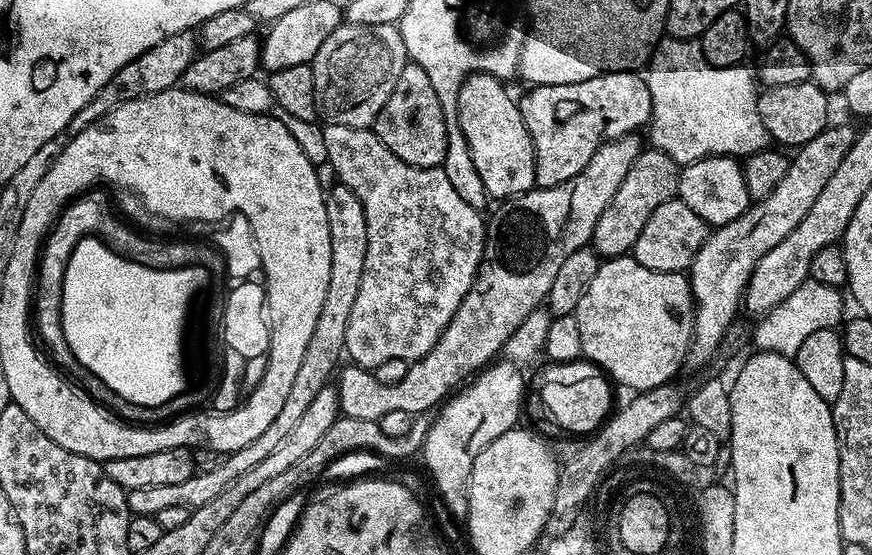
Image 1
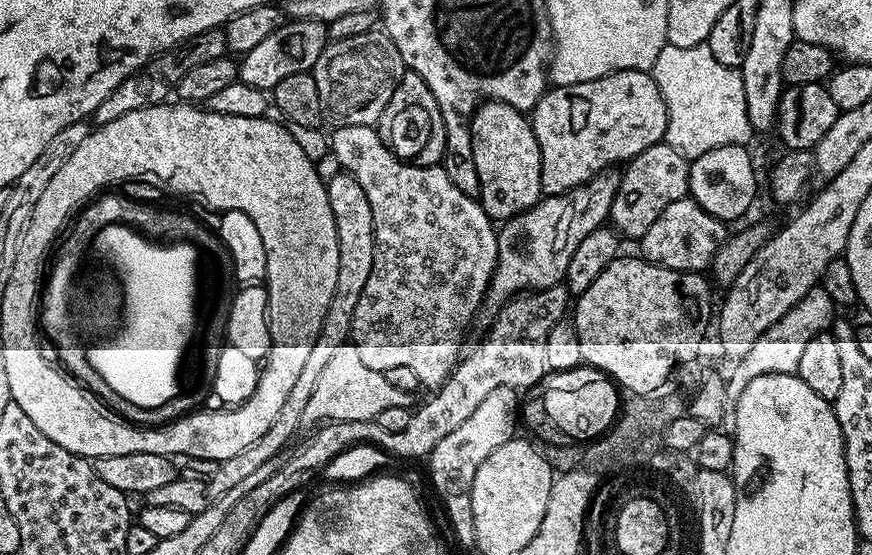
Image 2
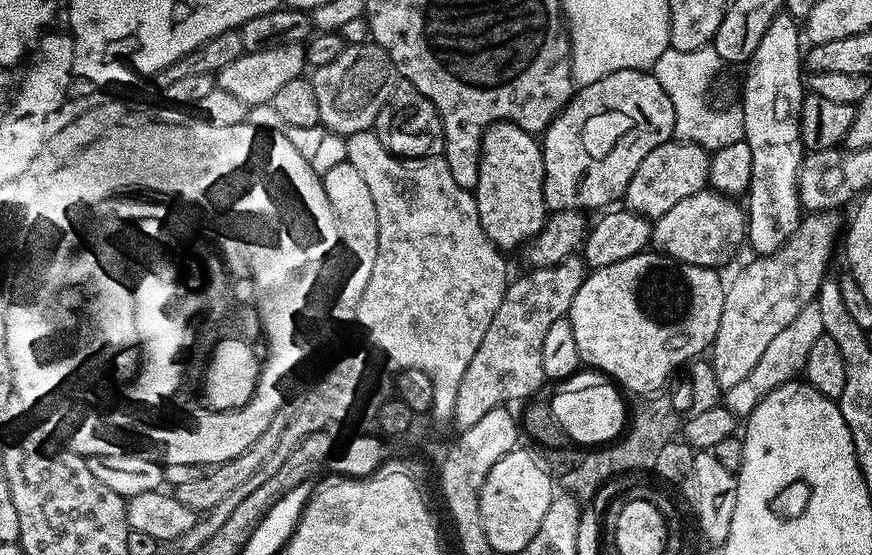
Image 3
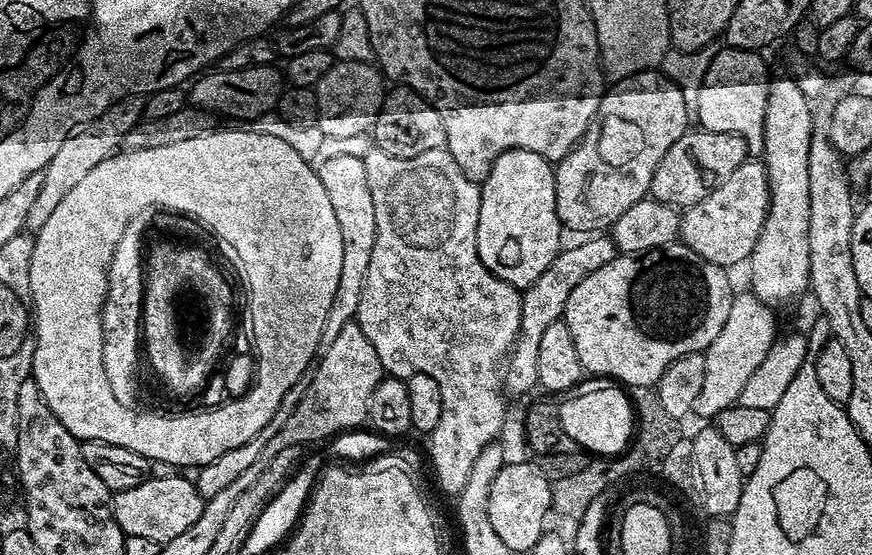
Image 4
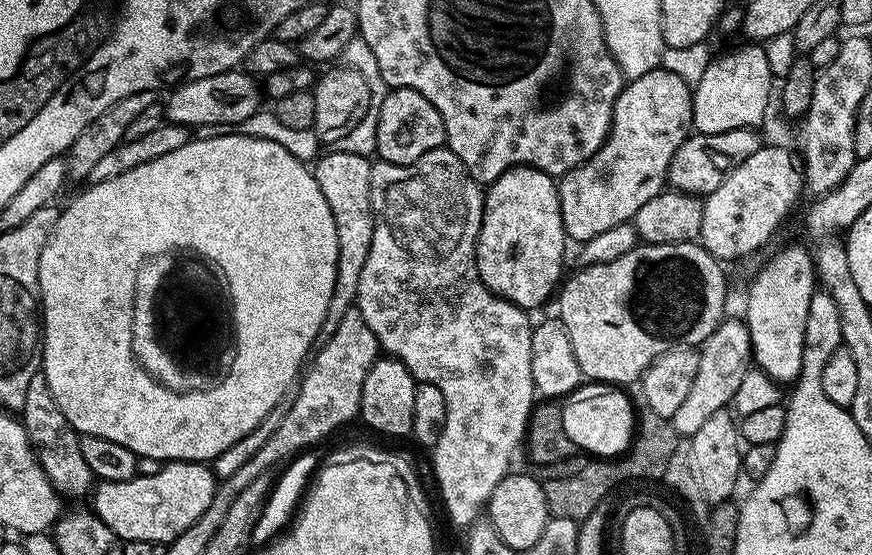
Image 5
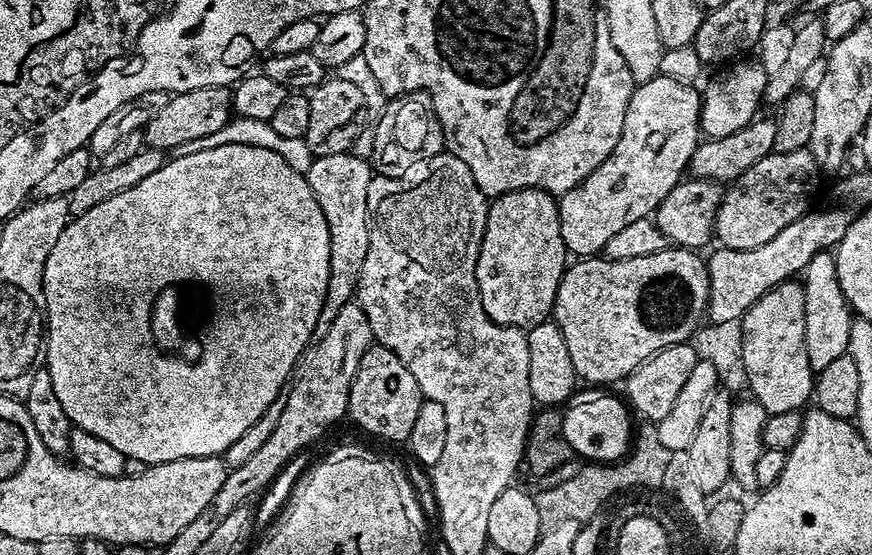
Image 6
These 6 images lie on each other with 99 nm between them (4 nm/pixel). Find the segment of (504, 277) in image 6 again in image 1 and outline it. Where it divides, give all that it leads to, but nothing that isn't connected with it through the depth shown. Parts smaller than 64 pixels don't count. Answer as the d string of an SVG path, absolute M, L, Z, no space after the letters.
M485 72L470 74L458 90L458 126L470 146L474 170L482 177L493 201L503 202L523 196L536 187L536 159L526 122L522 122L517 97L507 92L505 81Z

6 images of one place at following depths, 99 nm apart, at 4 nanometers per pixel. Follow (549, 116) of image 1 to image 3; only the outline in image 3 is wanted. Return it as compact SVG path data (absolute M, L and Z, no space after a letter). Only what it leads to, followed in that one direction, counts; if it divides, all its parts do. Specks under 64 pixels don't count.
M631 68L630 70L618 70L614 74L606 74L606 78L598 78L598 82L590 82L583 85L568 101L568 105L561 110L555 118L548 124L542 133L542 147L544 150L544 206L549 213L565 212L574 210L575 212L587 213L588 208L607 209L609 206L623 197L626 186L630 186L630 178L634 178L634 170L638 170L642 158L650 154L658 146L667 144L674 136L674 102L670 102L670 94L662 90L658 78L652 75L651 71Z

